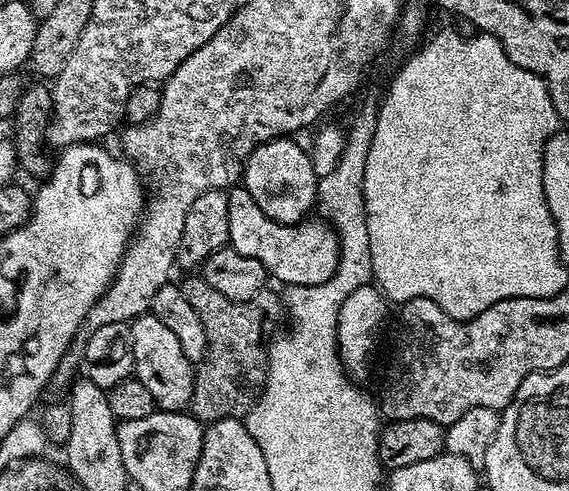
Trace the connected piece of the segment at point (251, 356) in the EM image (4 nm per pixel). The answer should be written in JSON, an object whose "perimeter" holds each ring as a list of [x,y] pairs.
{"perimeter":[[[202,276],[185,278],[188,279],[179,283],[180,291],[186,300],[190,300],[190,308],[198,312],[208,341],[207,355],[196,366],[190,412],[201,424],[211,424],[223,418],[243,419],[260,397],[268,379],[268,348],[270,339],[277,333],[280,314],[282,318],[281,295],[279,298],[272,288],[265,288],[248,302],[235,302],[222,296],[218,288],[210,288]]]}

